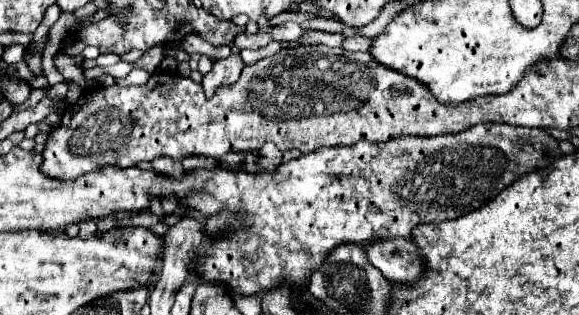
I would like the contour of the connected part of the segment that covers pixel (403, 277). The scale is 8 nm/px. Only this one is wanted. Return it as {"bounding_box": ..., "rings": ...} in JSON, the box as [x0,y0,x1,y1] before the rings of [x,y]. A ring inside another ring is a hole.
{"bounding_box":[364,240,424,284],"rings":[[[378,240],[378,244],[370,244],[370,248],[364,250],[370,264],[392,284],[414,282],[422,276],[424,266],[412,240]]]}

